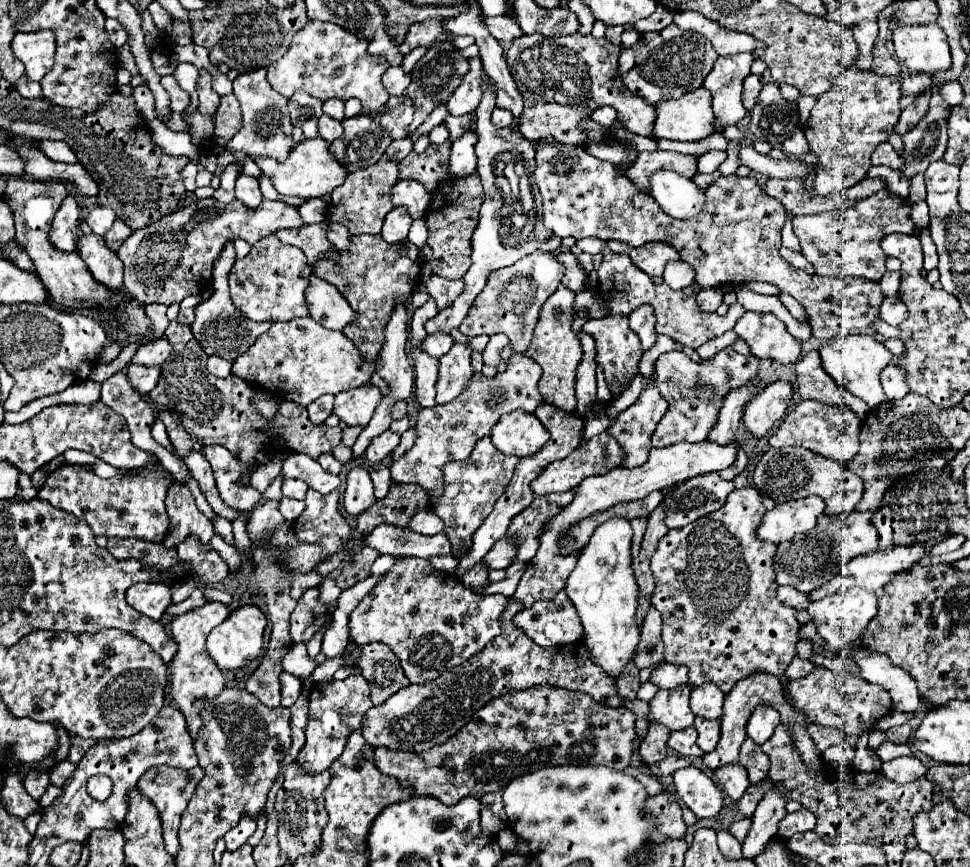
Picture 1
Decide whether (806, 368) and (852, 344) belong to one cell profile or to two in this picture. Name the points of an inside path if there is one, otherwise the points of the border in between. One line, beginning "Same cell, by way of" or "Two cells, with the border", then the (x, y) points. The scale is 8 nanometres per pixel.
Two cells, with the border (819, 350), (823, 369), (843, 389), (846, 389), (851, 395), (855, 395), (855, 397), (859, 397), (859, 399), (867, 403), (870, 410)

